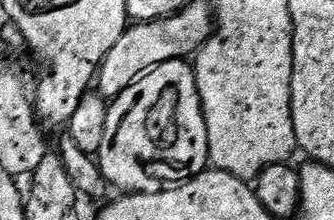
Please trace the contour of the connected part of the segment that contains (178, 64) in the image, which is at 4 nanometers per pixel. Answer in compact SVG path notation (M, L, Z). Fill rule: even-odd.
M174 59L147 71L129 89L110 100L105 121L105 138L97 156L99 172L104 180L123 193L157 193L168 185L186 183L203 171L208 170L209 137L202 101L195 80L194 66L188 60Z

